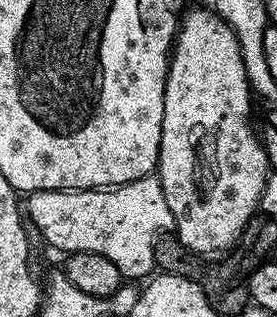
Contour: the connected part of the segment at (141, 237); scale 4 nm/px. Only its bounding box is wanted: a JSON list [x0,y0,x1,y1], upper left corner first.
[24,175,174,279]

